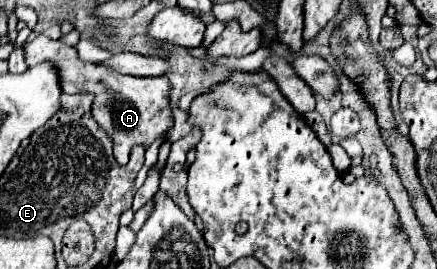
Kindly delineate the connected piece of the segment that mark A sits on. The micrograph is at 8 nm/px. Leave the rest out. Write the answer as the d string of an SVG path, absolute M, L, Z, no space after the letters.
M43 34L25 42L23 54L25 54L27 66L35 66L41 62L51 62L53 66L57 66L55 68L57 74L61 78L65 78L65 92L73 94L77 90L85 90L95 96L93 116L99 122L99 126L111 134L111 138L115 142L113 154L119 164L127 164L129 150L135 144L151 146L151 142L155 142L157 136L169 134L169 130L173 126L171 104L169 104L169 88L171 86L165 76L159 76L159 78L123 76L123 74L117 74L105 66L81 62L77 58L77 50L73 46L67 46L59 40L51 40Z

